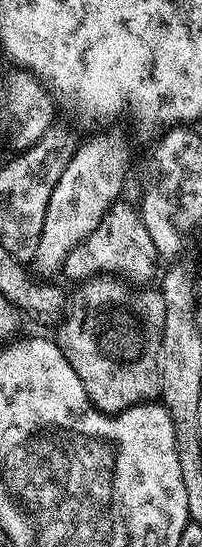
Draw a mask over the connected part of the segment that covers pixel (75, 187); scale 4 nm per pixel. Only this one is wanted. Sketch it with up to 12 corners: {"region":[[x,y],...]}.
{"region":[[130,141],[81,142],[52,187],[38,257],[61,266],[115,201]]}

